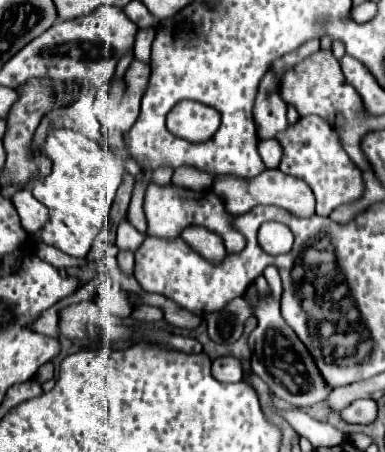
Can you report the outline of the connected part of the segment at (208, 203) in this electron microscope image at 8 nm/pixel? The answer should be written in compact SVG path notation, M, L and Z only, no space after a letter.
M150 184L146 190L146 198L144 198L144 212L146 212L146 220L148 220L148 236L156 236L156 238L178 238L180 232L188 226L204 226L210 232L218 234L226 246L226 252L236 254L242 252L246 246L246 238L234 230L234 214L226 214L226 206L222 206L222 198L216 196L216 192L212 188L208 190L188 190L176 184L166 184L166 186L158 186L158 184Z

